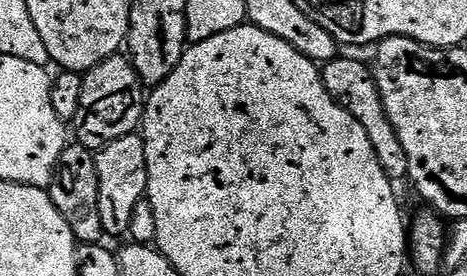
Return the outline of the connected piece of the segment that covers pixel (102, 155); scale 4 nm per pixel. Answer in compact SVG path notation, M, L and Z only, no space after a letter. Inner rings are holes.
M134 131L107 143L96 150L97 170L99 171L99 219L103 223L103 234L124 238L131 227L131 215L135 207L147 197L147 151L145 140L140 132Z

